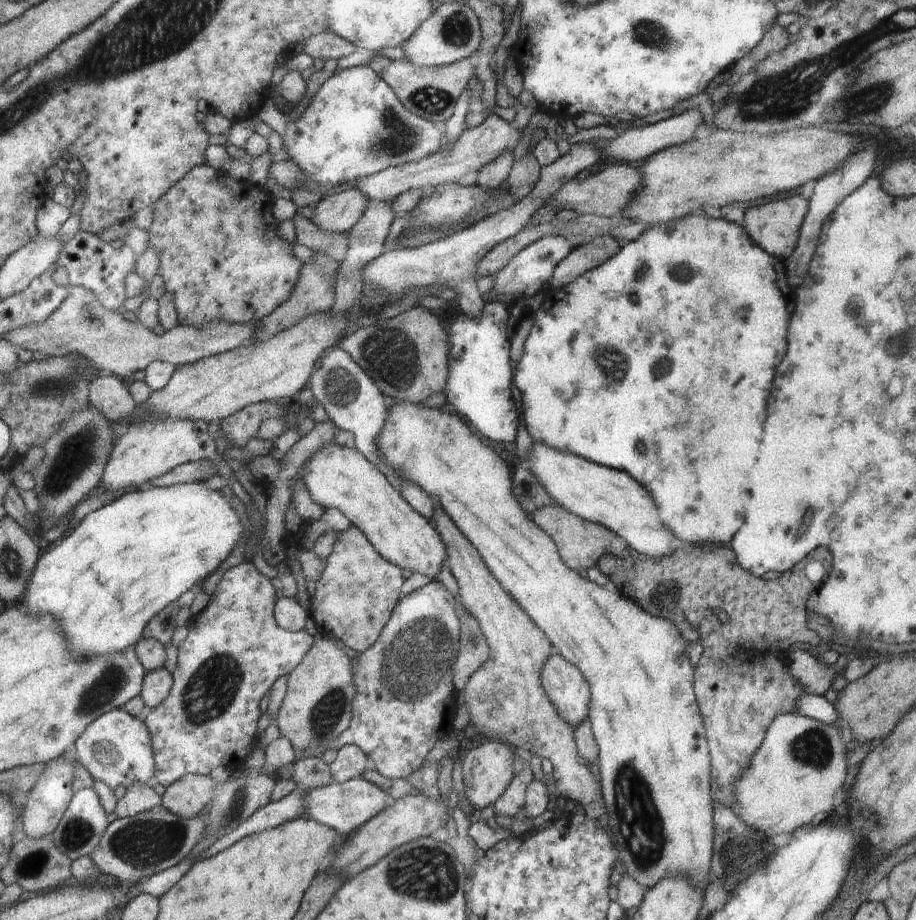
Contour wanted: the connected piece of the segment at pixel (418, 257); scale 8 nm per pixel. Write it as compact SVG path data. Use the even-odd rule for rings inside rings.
M582 141L571 145L570 150L560 158L550 164L550 166L541 167L538 182L534 190L520 202L513 204L507 209L498 210L494 214L485 215L478 222L466 228L462 232L452 233L447 237L424 244L418 248L401 248L385 251L380 256L372 259L372 262L364 264L360 274L366 284L374 286L375 290L382 290L381 294L396 294L411 288L428 287L432 284L438 286L448 286L456 292L456 300L460 304L463 313L472 318L480 318L482 310L486 306L486 299L480 294L474 272L478 268L478 262L492 247L498 246L504 240L514 236L517 232L524 230L532 215L546 205L556 192L568 184L576 174L582 170L590 170L592 166L602 160L600 148L594 148L592 142ZM387 292L387 293L386 293Z

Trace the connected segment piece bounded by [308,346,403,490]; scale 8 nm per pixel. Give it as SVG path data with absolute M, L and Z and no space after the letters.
M330 346L312 372L308 387L314 394L313 400L324 407L329 419L335 424L335 428L350 430L355 436L355 449L362 456L366 456L372 464L376 464L376 468L380 468L380 472L398 490L403 480L394 472L393 468L384 462L384 458L380 456L378 446L376 446L378 434L386 422L390 402L380 392L376 382L366 374L366 370L362 370L348 352L344 352L338 346Z

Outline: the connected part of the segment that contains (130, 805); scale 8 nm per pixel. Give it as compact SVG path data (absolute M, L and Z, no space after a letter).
M138 782L130 786L126 795L118 801L115 813L118 818L128 818L158 808L163 808L163 796L154 790L153 785Z

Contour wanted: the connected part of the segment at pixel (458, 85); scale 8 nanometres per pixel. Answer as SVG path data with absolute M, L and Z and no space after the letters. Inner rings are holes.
M470 58L459 60L458 62L444 66L418 66L412 64L408 59L390 62L382 77L394 90L404 108L424 120L431 123L443 125L452 115L455 114L456 103L460 96L464 94L469 81L474 76L475 68L470 62Z

